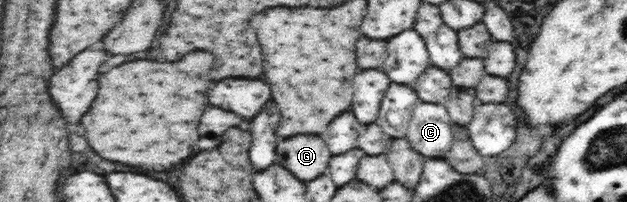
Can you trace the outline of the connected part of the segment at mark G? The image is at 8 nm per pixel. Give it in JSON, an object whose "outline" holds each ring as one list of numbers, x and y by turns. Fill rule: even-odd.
{"outline":[[300,134,278,142,278,160,300,180,314,180,326,172,330,152,322,138,314,134]]}

